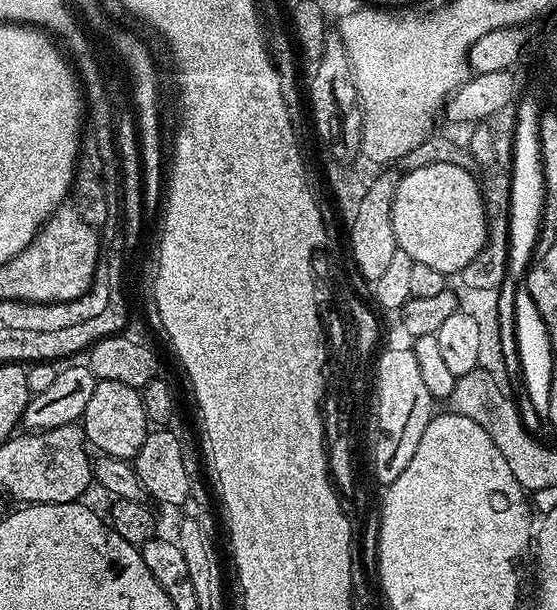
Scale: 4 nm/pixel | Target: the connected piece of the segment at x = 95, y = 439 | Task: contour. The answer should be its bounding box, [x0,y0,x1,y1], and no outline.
[81,381,149,461]

